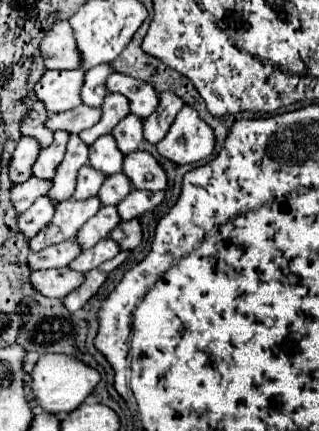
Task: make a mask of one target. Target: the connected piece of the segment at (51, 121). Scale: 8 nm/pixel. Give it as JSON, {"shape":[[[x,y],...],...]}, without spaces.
{"shape":[[[78,105],[70,111],[64,113],[52,113],[46,121],[46,127],[52,131],[64,129],[68,133],[80,133],[92,125],[98,123],[98,117],[102,117],[102,109],[100,107],[90,107],[90,105]]]}

